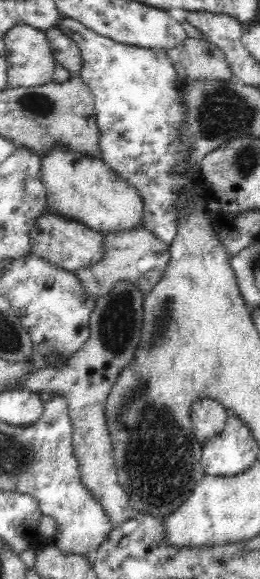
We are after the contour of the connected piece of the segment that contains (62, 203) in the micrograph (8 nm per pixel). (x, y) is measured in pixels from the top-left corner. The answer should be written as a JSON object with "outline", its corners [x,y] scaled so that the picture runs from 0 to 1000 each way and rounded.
{"outline":[[[200,252],[162,271],[162,316],[185,363],[346,396],[442,402],[554,392],[554,347],[531,330],[377,273],[277,263],[254,252]]]}

